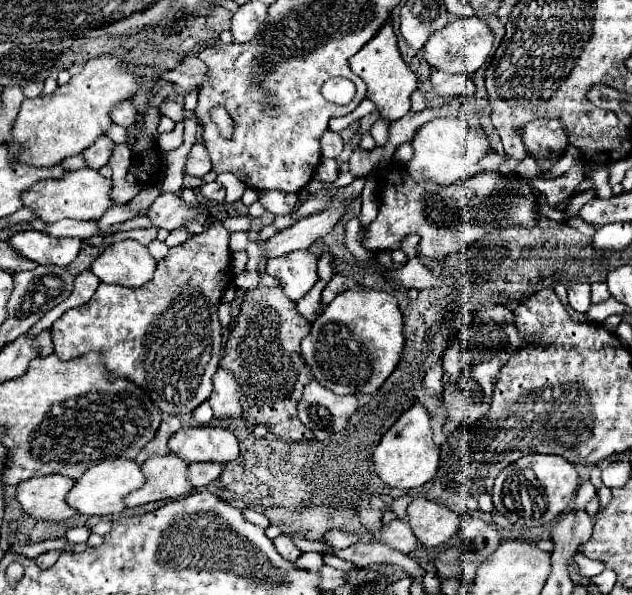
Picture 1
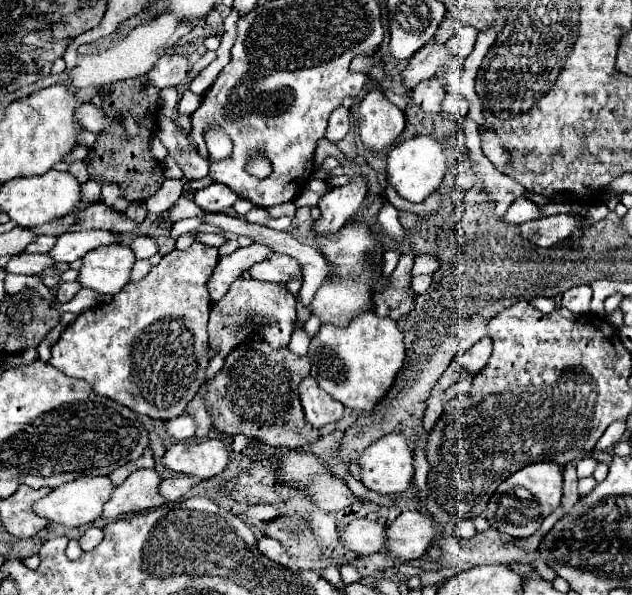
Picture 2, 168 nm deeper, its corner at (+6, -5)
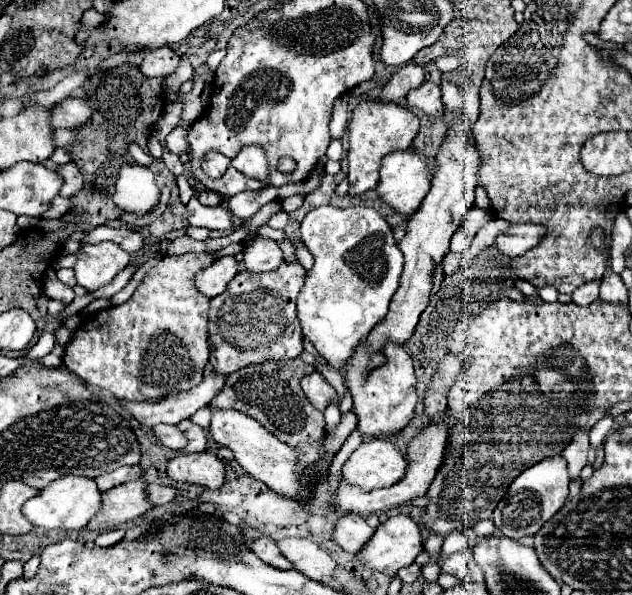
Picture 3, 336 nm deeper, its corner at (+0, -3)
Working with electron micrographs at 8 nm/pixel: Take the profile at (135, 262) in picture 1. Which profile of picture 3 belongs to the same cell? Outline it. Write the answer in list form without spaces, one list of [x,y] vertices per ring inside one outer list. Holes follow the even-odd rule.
[[[114,243],[82,245],[76,251],[76,281],[88,291],[96,291],[108,283],[130,263],[130,253]]]

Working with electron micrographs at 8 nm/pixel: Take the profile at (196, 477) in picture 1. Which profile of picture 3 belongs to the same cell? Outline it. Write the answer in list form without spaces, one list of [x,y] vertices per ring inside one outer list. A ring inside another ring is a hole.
[[[148,485],[146,491],[148,491],[150,501],[154,501],[154,505],[170,503],[178,495],[178,489],[176,487],[170,487],[170,485]]]

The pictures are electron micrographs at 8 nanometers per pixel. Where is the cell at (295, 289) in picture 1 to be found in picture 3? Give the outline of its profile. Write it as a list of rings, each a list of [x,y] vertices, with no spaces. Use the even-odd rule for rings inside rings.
[[[250,237],[244,243],[244,251],[242,251],[240,259],[242,259],[244,267],[254,273],[274,271],[274,269],[278,269],[278,265],[284,263],[280,245],[270,239],[262,239],[262,237]]]

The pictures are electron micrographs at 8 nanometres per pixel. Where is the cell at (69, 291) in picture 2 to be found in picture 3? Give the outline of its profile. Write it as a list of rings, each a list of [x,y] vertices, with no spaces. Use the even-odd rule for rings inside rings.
[[[50,269],[46,271],[46,281],[44,281],[44,285],[42,285],[42,291],[44,291],[44,295],[48,295],[50,299],[58,299],[58,301],[62,301],[64,305],[72,303],[72,299],[74,299],[74,289],[68,287],[68,285],[64,285],[64,283],[60,283],[60,281],[56,279],[54,271],[50,271]]]

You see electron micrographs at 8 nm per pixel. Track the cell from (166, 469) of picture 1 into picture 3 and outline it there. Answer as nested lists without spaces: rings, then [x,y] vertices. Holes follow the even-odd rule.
[[[140,477],[136,481],[122,483],[102,493],[102,509],[98,511],[98,517],[90,521],[88,529],[96,529],[96,531],[114,529],[152,509],[152,501],[146,493],[146,485],[148,485],[146,479]]]

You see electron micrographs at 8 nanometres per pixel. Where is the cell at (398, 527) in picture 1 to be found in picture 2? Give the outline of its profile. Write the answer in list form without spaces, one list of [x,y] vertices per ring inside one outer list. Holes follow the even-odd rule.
[[[354,519],[348,523],[342,533],[340,541],[346,549],[354,551],[356,555],[372,555],[382,551],[384,547],[384,527],[370,519]]]

